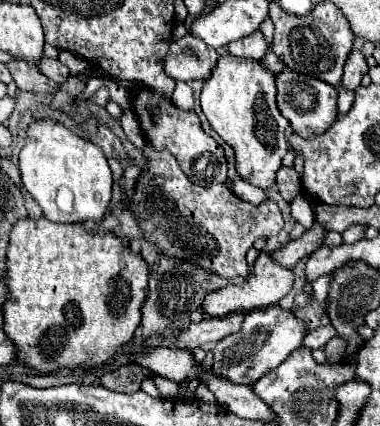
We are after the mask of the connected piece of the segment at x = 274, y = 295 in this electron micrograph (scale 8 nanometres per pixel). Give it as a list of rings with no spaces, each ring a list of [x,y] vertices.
[[[260,251],[258,265],[254,267],[254,277],[250,277],[244,285],[226,285],[224,289],[210,293],[202,303],[202,311],[206,317],[226,317],[228,313],[234,311],[248,313],[260,307],[270,307],[276,305],[292,289],[292,283],[294,283],[294,271],[274,261],[272,251]]]

